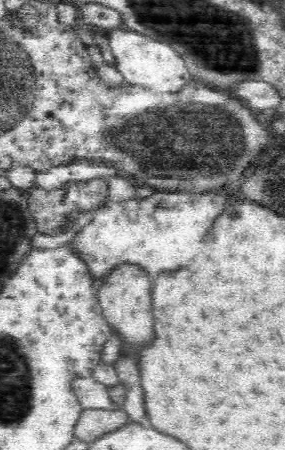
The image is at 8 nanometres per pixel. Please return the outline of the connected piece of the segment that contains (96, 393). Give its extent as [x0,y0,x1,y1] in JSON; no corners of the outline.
[69,375,122,410]

